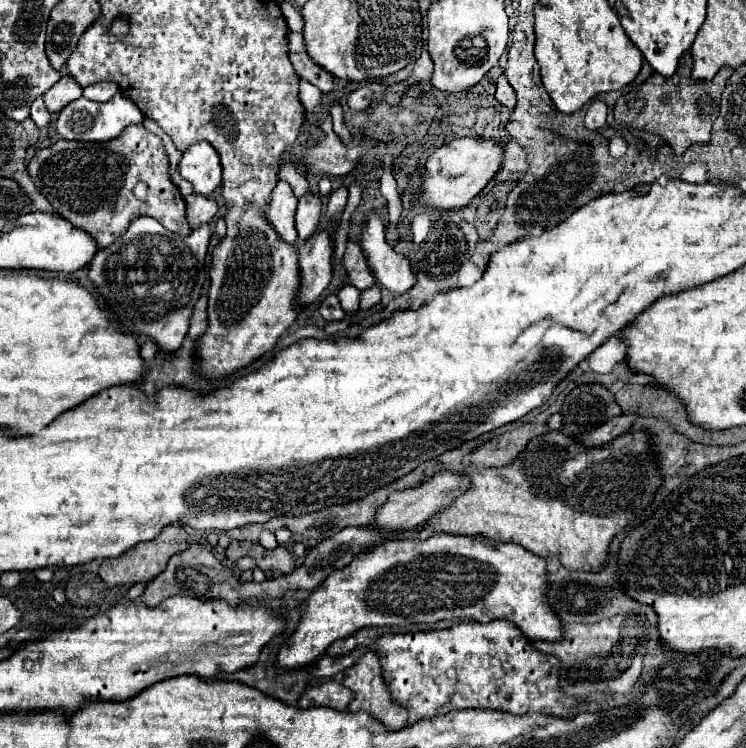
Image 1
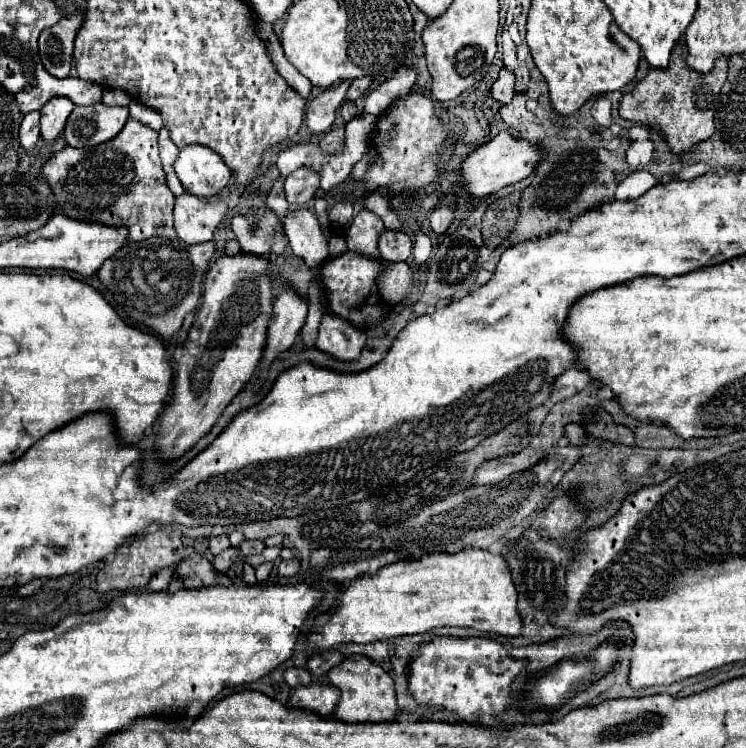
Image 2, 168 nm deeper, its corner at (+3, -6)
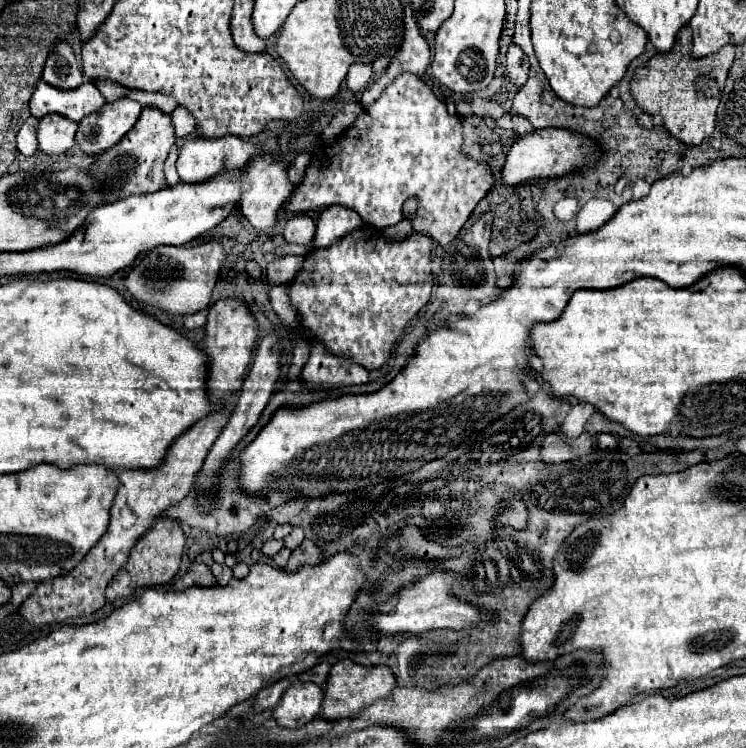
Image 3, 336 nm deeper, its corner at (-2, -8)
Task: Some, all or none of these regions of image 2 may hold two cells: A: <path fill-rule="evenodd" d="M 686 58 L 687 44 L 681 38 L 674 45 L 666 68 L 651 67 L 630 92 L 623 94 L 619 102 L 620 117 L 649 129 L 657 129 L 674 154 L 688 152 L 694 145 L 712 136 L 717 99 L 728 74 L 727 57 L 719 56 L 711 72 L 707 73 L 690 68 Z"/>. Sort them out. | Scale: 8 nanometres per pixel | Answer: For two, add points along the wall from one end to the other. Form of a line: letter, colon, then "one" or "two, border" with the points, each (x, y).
A: one

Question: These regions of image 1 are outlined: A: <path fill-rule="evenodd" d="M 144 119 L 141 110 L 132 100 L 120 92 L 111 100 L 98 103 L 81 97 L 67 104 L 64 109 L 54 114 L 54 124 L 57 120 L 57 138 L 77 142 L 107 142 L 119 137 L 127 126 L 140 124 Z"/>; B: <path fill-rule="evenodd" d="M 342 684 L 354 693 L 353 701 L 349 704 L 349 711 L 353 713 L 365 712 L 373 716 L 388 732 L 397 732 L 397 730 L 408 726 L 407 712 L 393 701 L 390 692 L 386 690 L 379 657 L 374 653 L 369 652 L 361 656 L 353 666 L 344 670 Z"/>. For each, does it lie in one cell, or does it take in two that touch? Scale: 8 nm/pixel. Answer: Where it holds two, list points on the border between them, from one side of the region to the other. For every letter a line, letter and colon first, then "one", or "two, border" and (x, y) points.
A: one
B: one

